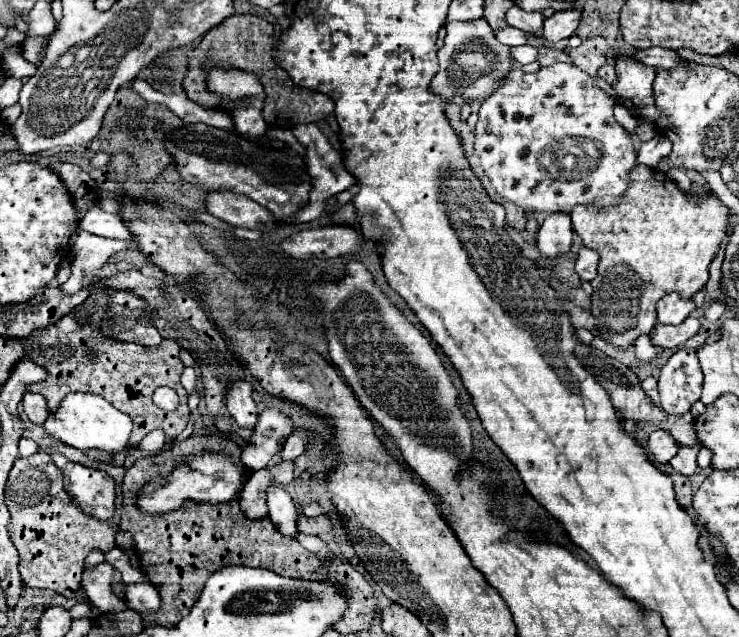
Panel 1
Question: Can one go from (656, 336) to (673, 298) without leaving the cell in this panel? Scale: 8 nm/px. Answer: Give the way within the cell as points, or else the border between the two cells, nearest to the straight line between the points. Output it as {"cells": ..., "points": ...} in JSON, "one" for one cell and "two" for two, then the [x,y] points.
{"cells":"two","points":[[658,321],[661,324],[677,325],[681,324],[681,322],[683,322],[683,320],[686,320],[690,315],[695,314]]}

